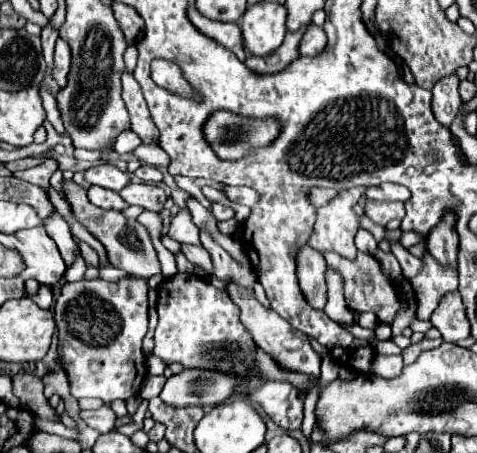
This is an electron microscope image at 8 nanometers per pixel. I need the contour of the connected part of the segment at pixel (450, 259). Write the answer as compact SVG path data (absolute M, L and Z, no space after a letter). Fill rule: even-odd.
M447 214L443 222L431 230L427 236L427 250L429 254L445 268L457 268L457 232L455 232L455 218Z

